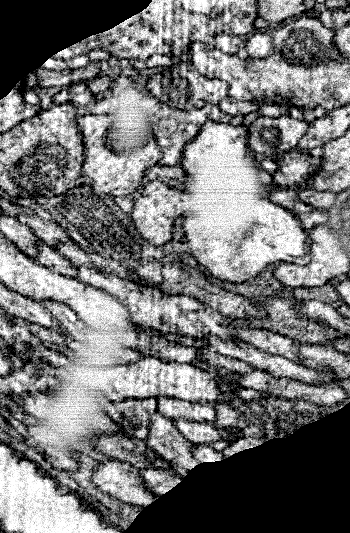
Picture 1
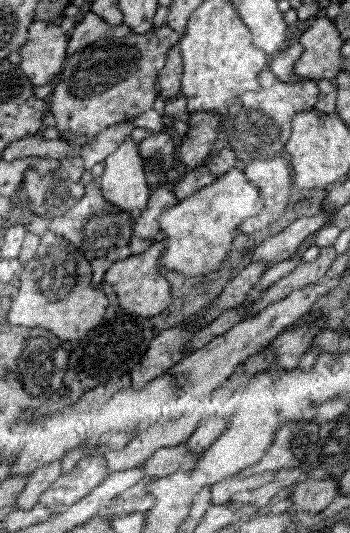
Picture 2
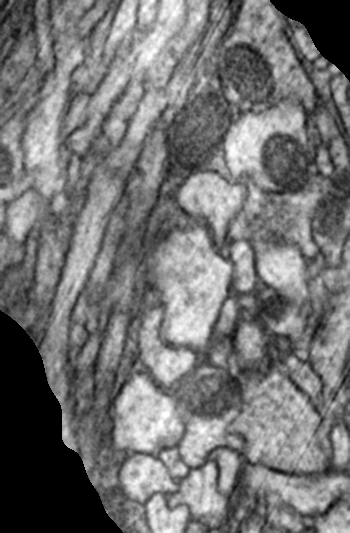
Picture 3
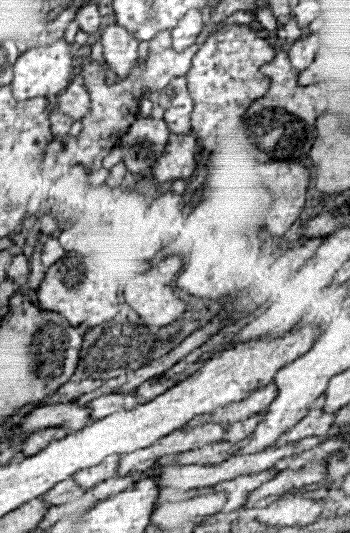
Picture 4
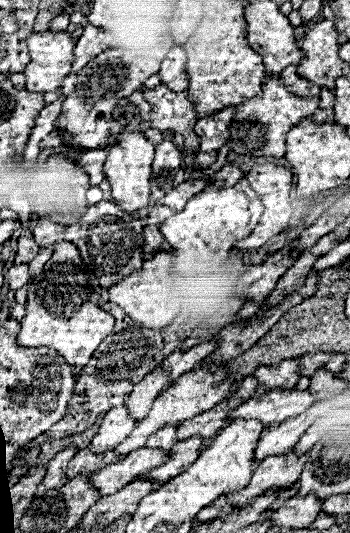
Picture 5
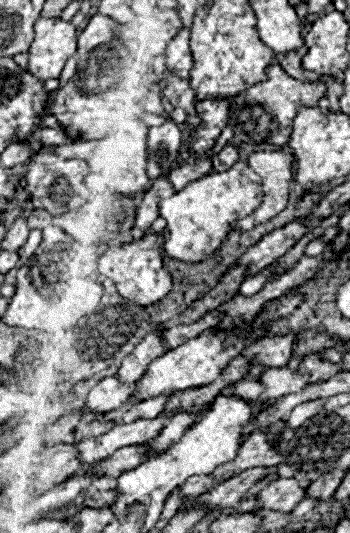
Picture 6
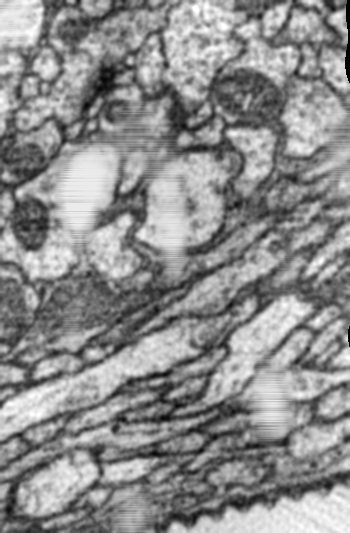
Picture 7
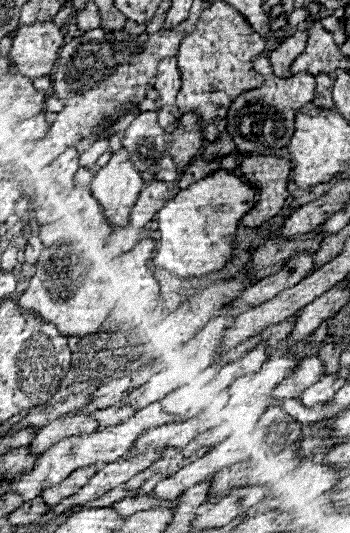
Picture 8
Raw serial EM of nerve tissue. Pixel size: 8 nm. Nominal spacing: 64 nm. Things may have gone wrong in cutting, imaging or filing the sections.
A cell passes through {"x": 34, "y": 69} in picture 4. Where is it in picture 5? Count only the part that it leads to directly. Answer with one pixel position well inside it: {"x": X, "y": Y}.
{"x": 52, "y": 53}

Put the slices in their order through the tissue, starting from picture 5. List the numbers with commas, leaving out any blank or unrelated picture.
5, 6, 2, 3, 8, 1, 7, 4

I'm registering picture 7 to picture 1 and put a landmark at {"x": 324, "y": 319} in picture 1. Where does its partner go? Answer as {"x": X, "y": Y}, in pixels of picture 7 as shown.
{"x": 299, "y": 185}

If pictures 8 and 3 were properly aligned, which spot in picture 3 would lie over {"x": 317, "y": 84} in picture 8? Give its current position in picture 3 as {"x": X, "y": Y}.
{"x": 184, "y": 464}

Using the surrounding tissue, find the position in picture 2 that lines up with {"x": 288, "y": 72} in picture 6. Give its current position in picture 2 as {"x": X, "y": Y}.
{"x": 282, "y": 77}

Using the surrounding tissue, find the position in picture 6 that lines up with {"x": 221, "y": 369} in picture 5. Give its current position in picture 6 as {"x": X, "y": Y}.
{"x": 206, "y": 350}

